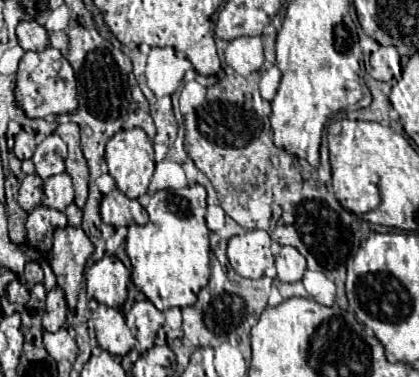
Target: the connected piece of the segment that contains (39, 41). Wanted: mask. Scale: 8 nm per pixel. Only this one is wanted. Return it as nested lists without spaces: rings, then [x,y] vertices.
[[[23,21],[17,25],[17,39],[25,51],[43,51],[49,45],[45,27],[37,21]]]

